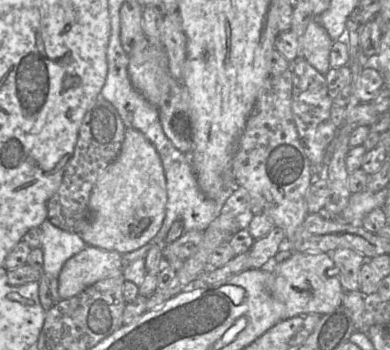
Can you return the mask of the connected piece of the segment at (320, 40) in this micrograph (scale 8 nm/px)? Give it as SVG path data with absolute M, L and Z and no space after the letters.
M315 19L311 20L306 32L299 37L299 57L303 57L310 65L323 75L330 70L329 55L334 41L327 30Z

